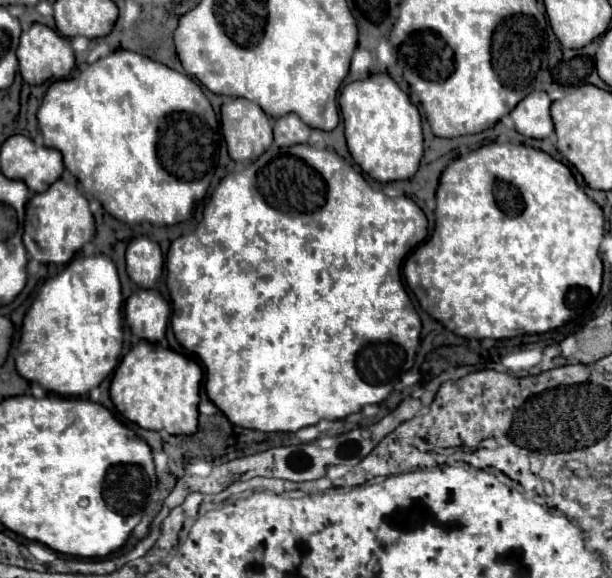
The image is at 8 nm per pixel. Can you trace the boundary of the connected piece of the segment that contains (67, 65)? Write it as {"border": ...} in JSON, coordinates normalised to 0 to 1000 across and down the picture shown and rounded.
{"border":[[[56,40],[46,54],[36,57],[26,99],[33,106],[33,130],[49,147],[69,147],[78,137],[105,137],[121,119],[121,88],[114,67],[95,61],[88,50],[65,40]]]}

